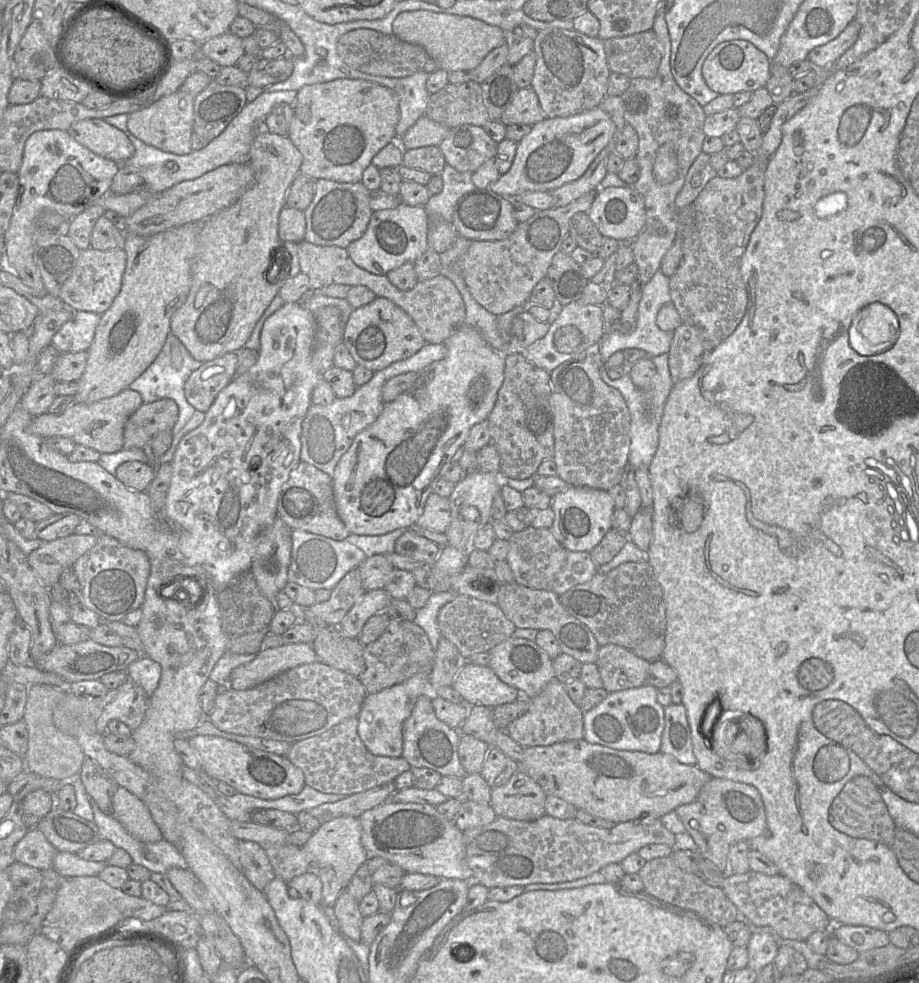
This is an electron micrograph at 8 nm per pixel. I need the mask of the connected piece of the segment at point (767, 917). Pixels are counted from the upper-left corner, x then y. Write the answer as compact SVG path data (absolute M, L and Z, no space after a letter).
M752 870L743 874L726 873L720 888L752 923L769 926L783 938L806 941L812 933L834 926L811 897L781 874L770 876Z

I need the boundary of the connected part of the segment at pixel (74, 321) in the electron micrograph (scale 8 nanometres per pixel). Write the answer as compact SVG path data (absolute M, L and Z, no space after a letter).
M74 311L73 317L64 323L60 330L53 336L51 343L61 353L88 351L93 342L100 315L94 312Z

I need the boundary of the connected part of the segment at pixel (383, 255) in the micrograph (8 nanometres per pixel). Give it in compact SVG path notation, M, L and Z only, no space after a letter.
M401 202L395 208L374 211L364 234L346 249L360 268L376 275L386 275L407 262L413 263L428 249L429 228L430 216L425 206Z

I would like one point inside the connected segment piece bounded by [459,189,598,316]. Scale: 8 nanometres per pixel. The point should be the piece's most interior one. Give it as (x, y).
(500, 274)

